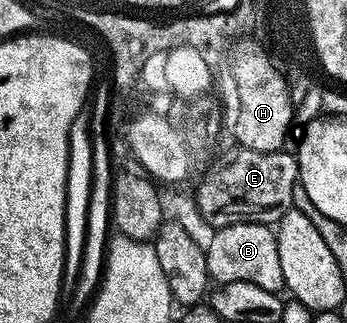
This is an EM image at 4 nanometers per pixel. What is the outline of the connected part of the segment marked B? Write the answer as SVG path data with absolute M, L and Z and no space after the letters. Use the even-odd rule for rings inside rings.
M231 224L215 229L214 238L206 252L208 275L217 285L226 282L254 282L262 290L277 294L285 291L282 262L278 258L275 231L266 224Z

